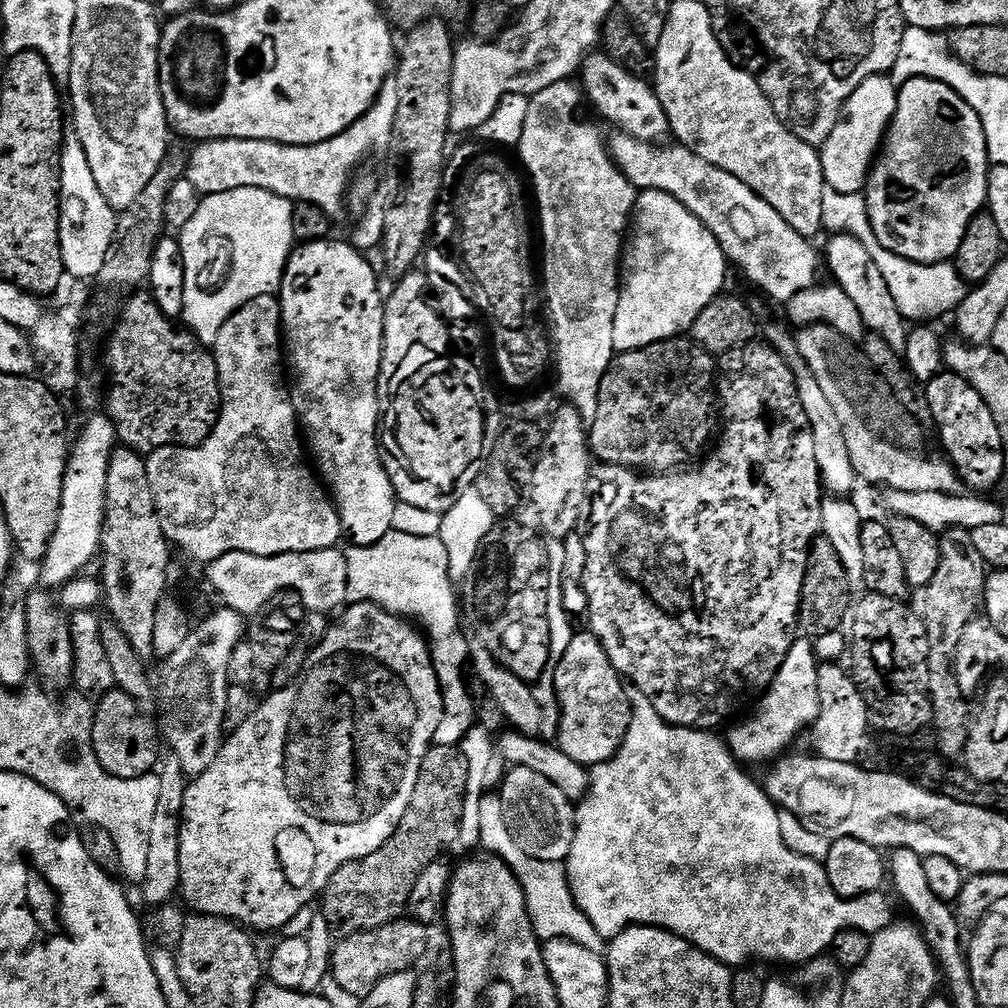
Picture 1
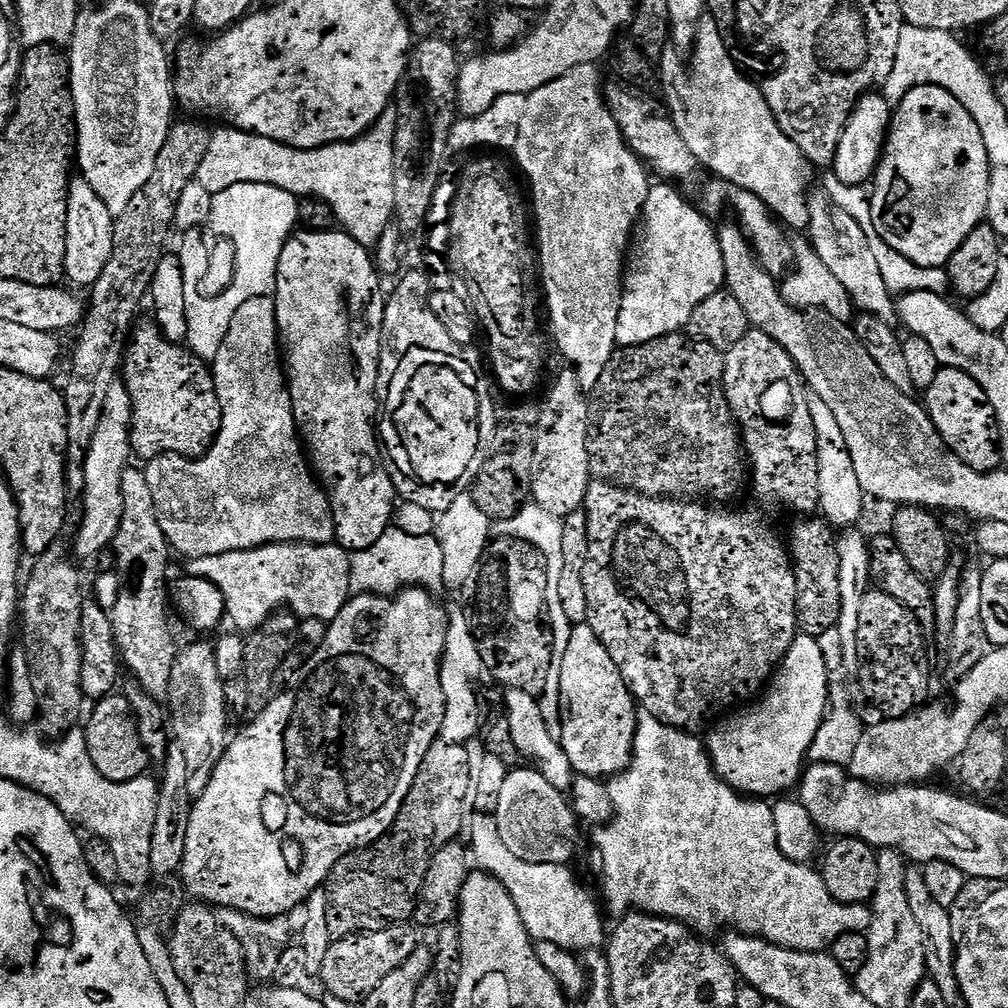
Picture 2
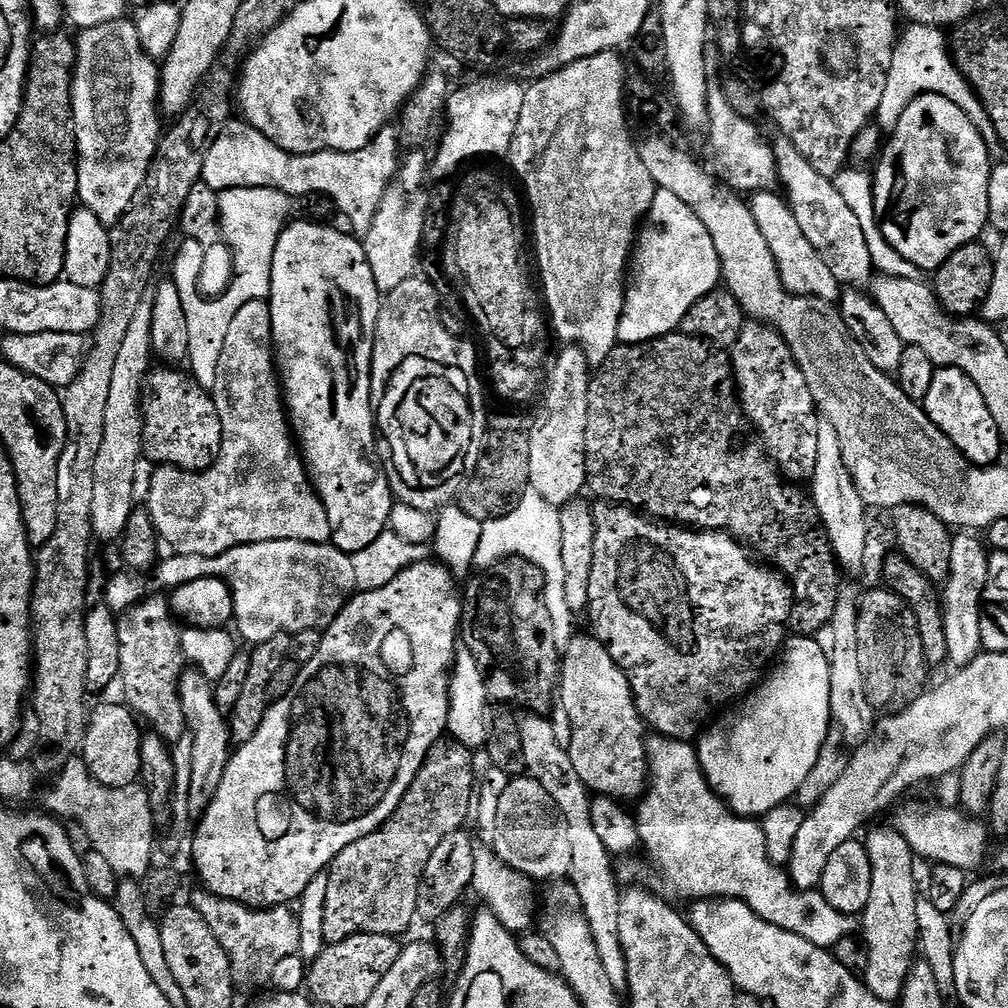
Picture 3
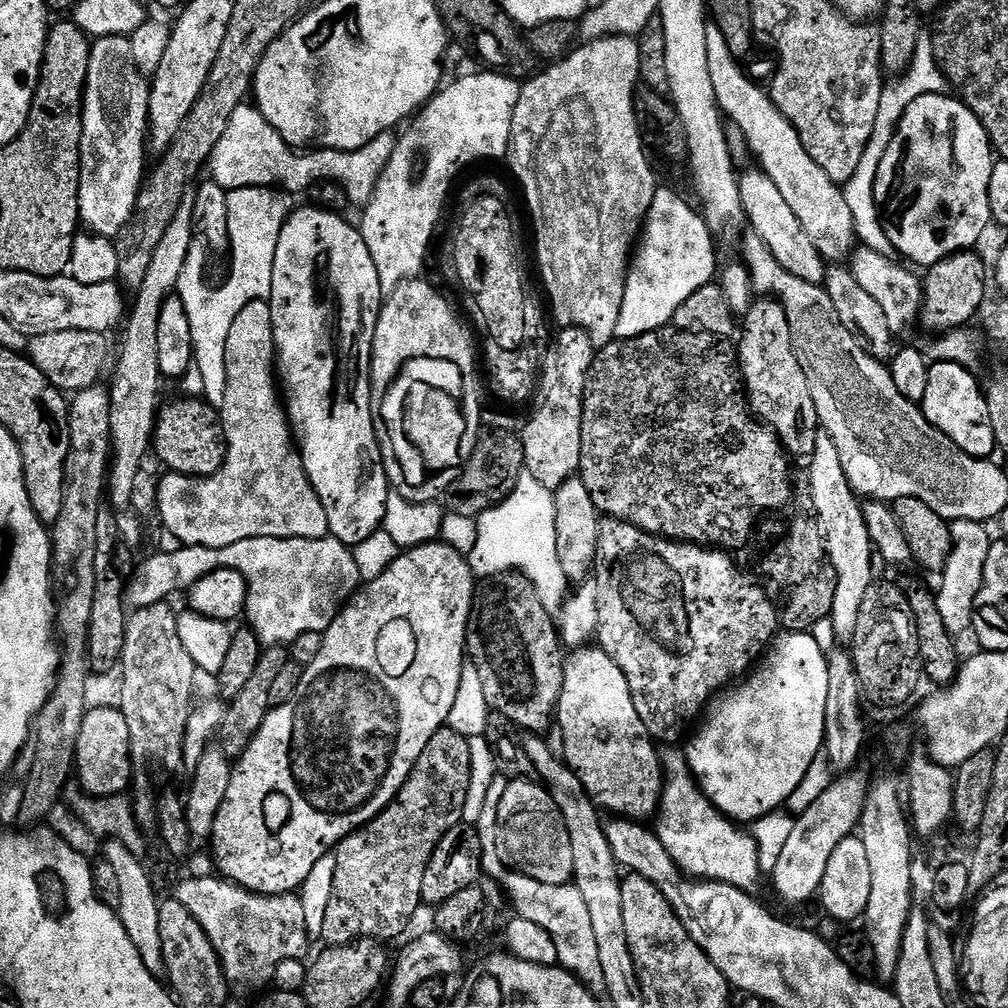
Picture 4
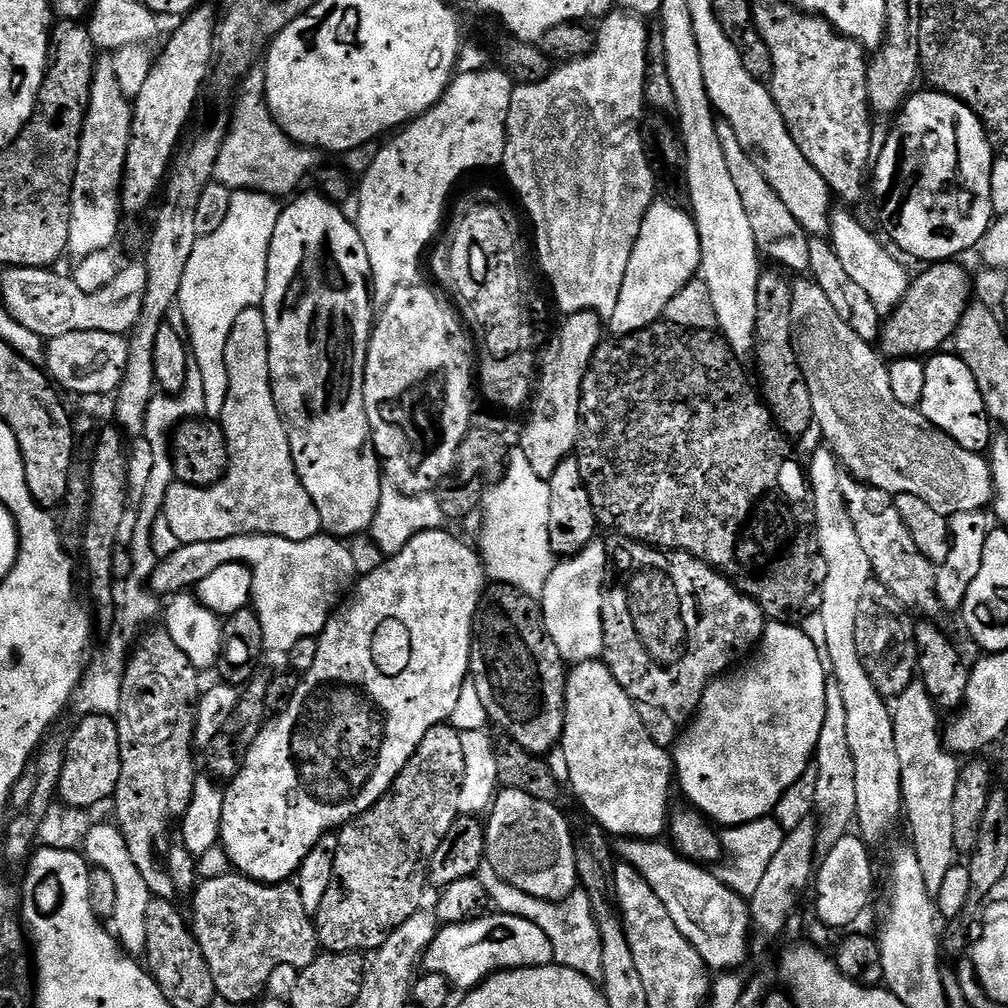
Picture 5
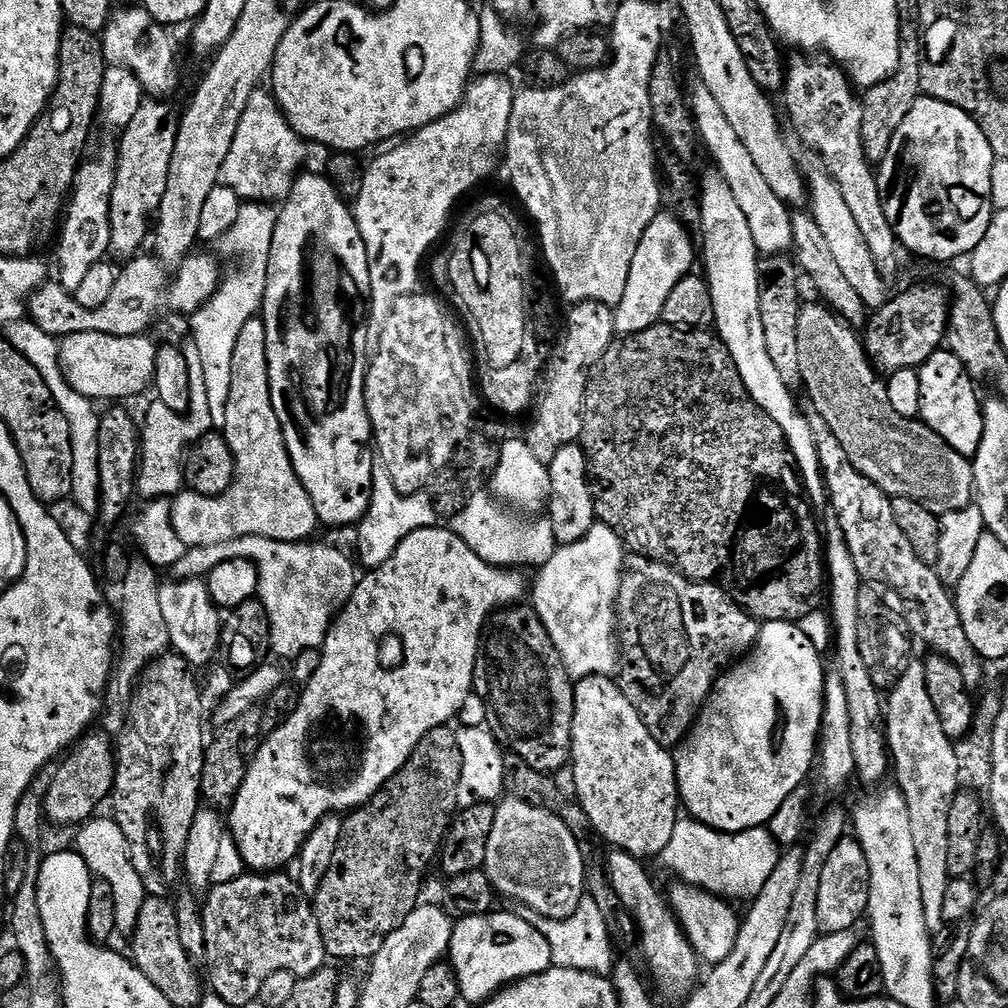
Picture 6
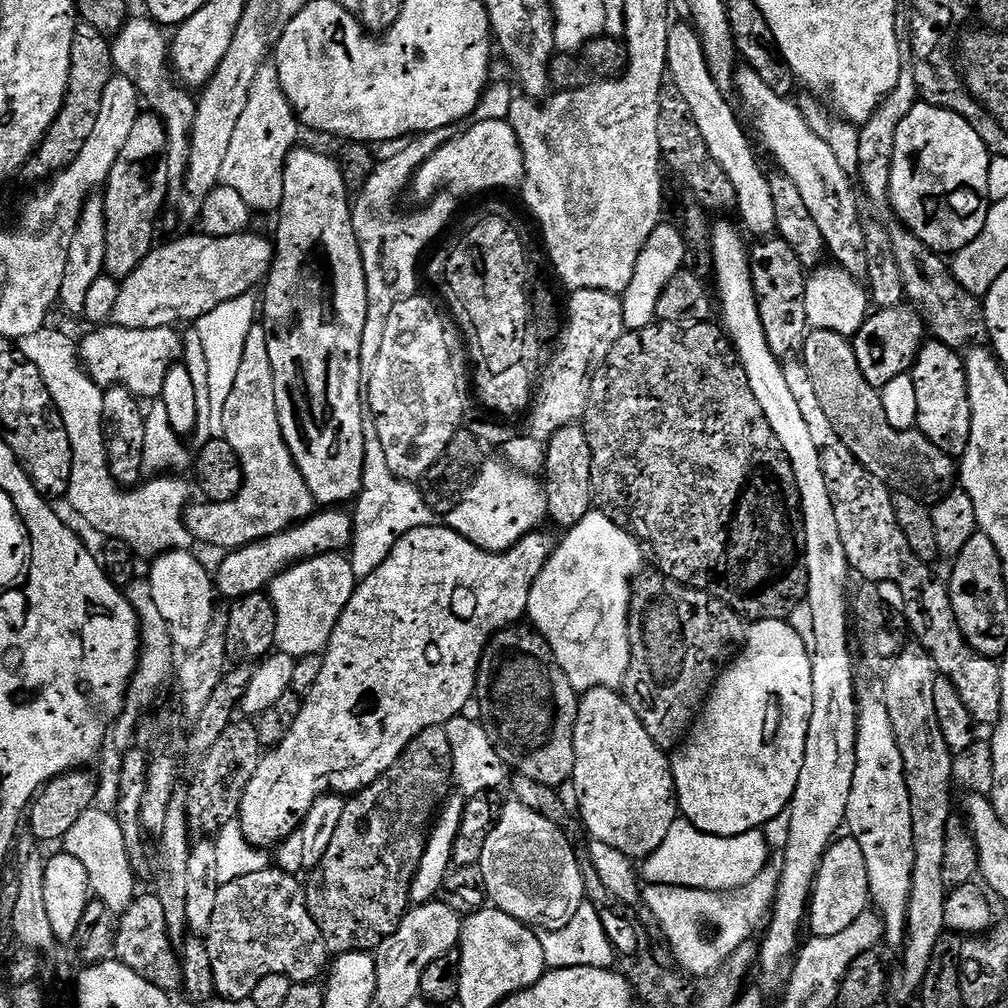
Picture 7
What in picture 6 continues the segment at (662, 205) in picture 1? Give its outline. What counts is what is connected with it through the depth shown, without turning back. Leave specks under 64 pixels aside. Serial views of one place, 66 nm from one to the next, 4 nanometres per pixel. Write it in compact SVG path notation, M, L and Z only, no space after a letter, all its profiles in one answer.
M667 214L656 215L650 226L646 226L646 234L642 234L642 242L638 242L634 262L630 262L626 294L622 294L622 302L614 309L616 330L620 336L646 330L661 319L662 306L666 306L670 290L674 290L674 286L678 286L678 282L682 282L682 278L693 271L691 239L693 240L693 237L688 229Z

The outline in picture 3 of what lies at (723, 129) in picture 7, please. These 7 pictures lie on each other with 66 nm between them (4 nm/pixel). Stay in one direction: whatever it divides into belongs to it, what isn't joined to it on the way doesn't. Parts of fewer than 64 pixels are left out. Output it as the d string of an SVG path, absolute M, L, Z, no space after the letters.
M765 190L751 197L750 207L754 214L754 222L758 222L758 230L762 230L766 242L770 242L770 254L774 254L774 262L780 271L780 280L784 288L799 296L839 301L842 291L840 280L834 278L834 274L830 274L830 266L822 262L818 250L814 250L809 239L802 234L788 200L779 191Z

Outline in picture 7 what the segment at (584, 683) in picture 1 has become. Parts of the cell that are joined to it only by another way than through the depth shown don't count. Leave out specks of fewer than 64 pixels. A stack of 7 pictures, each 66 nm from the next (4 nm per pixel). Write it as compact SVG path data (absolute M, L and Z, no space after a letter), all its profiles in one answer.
M591 688L588 692L580 696L580 705L578 706L578 718L574 726L574 754L576 761L574 762L574 770L572 771L571 787L576 787L576 800L580 803L578 807L578 816L582 821L582 828L585 833L589 832L589 837L598 842L606 842L606 846L614 846L614 850L622 850L622 854L631 856L633 861L643 862L647 860L650 854L654 854L654 850L658 850L658 846L662 846L662 842L666 838L666 834L670 834L670 826L674 826L674 822L678 818L678 801L676 798L676 783L672 777L672 761L669 753L658 747L654 742L654 738L650 738L650 734L646 734L646 726L642 726L642 722L638 718L638 714L634 714L634 710L629 706L627 700L615 688Z

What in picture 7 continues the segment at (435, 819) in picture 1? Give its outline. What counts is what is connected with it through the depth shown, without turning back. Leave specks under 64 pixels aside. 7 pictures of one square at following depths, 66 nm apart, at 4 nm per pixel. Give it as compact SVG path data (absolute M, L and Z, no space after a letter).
M441 726L422 730L422 734L415 736L410 746L402 750L398 762L394 762L386 774L362 791L347 797L338 830L320 866L311 873L312 881L306 884L309 912L322 932L329 953L376 950L404 921L404 914L410 907L412 879L428 845L434 817L447 801L453 784L452 747L446 728Z

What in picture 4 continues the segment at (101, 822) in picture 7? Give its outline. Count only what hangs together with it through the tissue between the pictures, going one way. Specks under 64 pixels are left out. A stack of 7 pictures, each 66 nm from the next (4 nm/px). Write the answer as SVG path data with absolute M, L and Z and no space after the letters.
M108 840L102 848L103 859L117 872L118 883L121 884L121 901L116 909L117 916L126 928L130 940L138 950L146 970L160 978L165 975L164 955L162 954L161 934L158 929L158 914L160 902L157 891L151 883L149 869L140 864L140 858L120 840Z

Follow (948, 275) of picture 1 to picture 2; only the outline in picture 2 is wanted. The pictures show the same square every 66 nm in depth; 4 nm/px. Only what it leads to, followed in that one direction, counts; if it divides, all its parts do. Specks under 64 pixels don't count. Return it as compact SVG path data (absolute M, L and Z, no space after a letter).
M828 174L824 180L823 191L838 207L846 210L846 214L850 214L850 218L854 218L854 222L858 222L858 226L862 226L862 234L866 234L866 242L870 242L870 250L882 270L882 278L886 278L886 286L893 294L905 292L939 292L944 294L949 291L948 274L944 268L923 268L910 262L910 258L898 254L898 250L886 246L884 239L878 234L878 230L874 230L872 201L867 187L859 184L847 184L837 178L836 175Z

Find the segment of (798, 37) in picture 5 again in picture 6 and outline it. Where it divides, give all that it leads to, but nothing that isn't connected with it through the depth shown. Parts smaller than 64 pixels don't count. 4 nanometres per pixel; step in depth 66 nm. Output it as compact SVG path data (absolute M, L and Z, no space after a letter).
M796 54L793 60L791 57L787 61L782 99L788 111L788 120L797 138L820 155L817 156L819 163L828 169L838 190L842 190L846 207L854 217L858 230L862 230L866 246L870 246L870 258L874 258L878 274L892 282L900 272L902 245L886 218L876 181L877 173L864 153L861 101L852 92L856 93L847 72L835 62L824 58L809 58L804 54Z

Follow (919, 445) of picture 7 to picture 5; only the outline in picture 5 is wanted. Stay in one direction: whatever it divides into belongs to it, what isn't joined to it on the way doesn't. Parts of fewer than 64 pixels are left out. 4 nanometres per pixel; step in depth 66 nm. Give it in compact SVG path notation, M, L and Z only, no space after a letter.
M808 278L797 280L800 281L792 284L792 345L810 390L815 423L818 428L820 424L820 432L829 440L825 441L835 452L837 461L855 479L896 496L915 494L922 502L930 502L930 507L938 510L938 514L949 518L954 514L987 509L994 499L992 468L987 459L979 452L962 450L954 438L934 427L919 408L902 406L902 402L894 398L888 364L881 353L842 322L838 310L834 310L830 298L822 294L818 285Z

